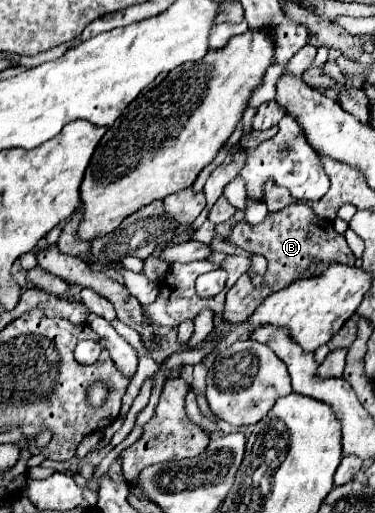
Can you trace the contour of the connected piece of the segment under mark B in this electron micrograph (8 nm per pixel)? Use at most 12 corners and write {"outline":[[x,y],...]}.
{"outline":[[306,203],[238,223],[228,241],[260,253],[256,288],[245,273],[228,291],[224,317],[246,321],[270,293],[354,265],[344,235]]}

